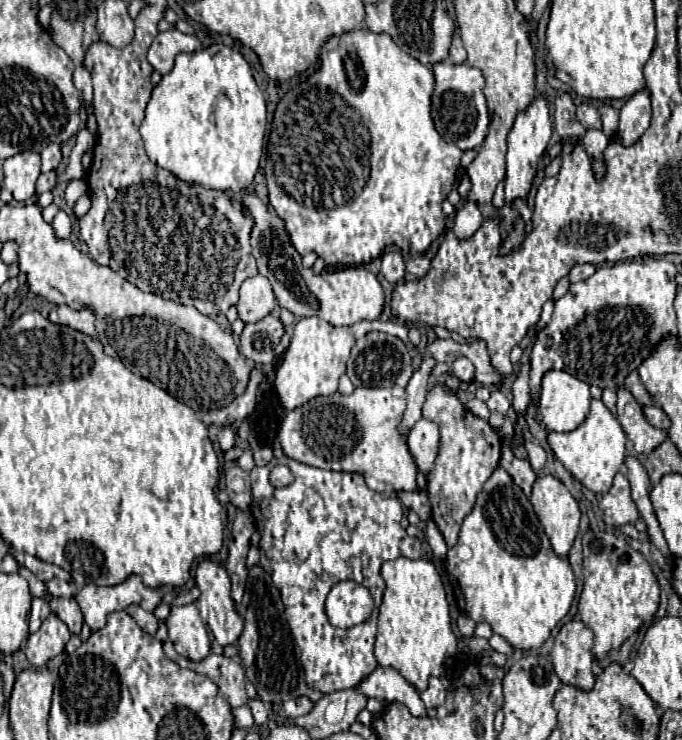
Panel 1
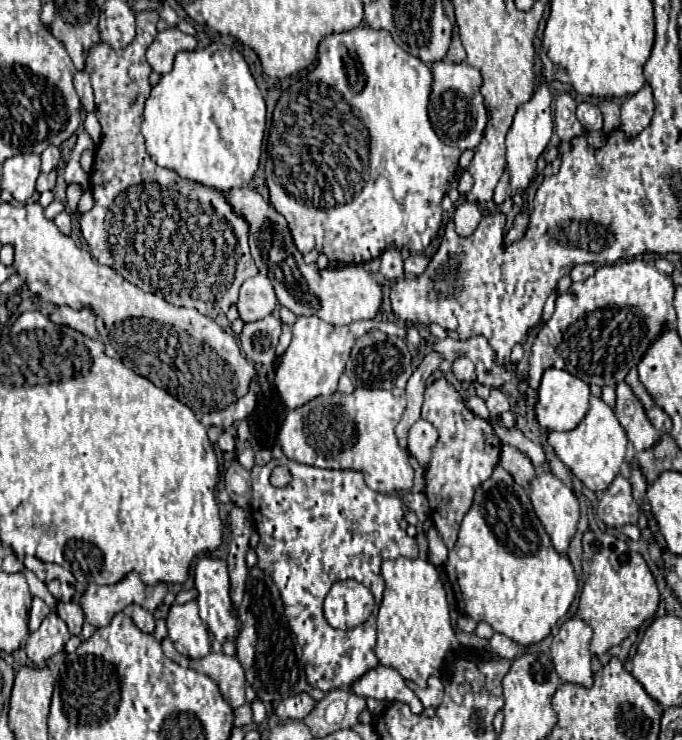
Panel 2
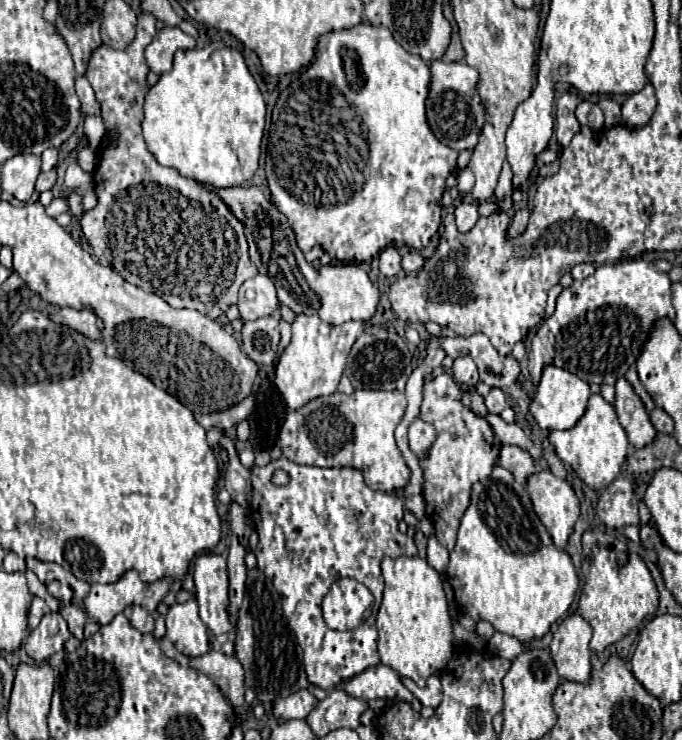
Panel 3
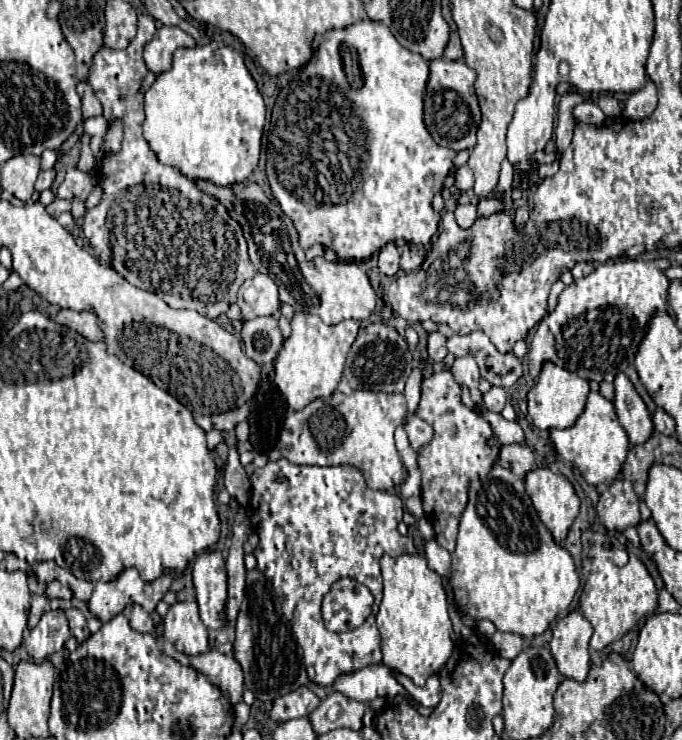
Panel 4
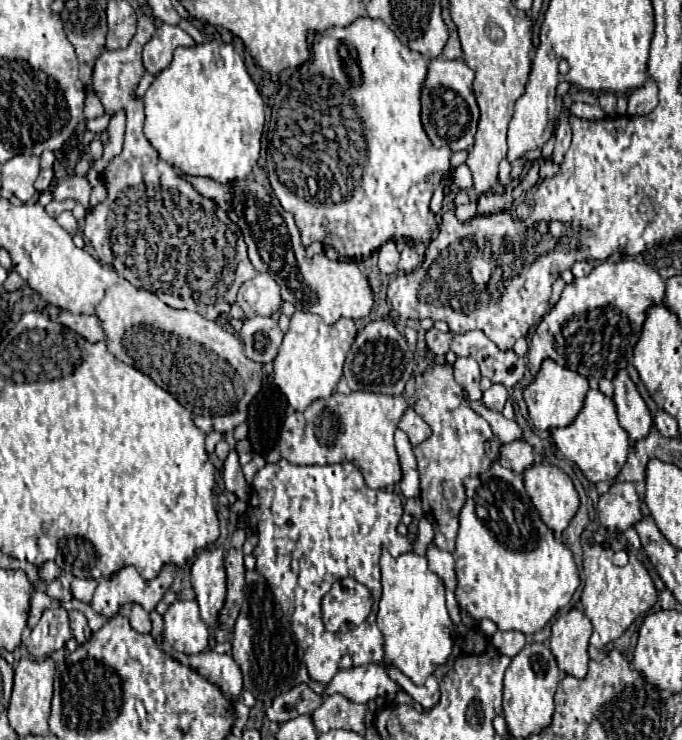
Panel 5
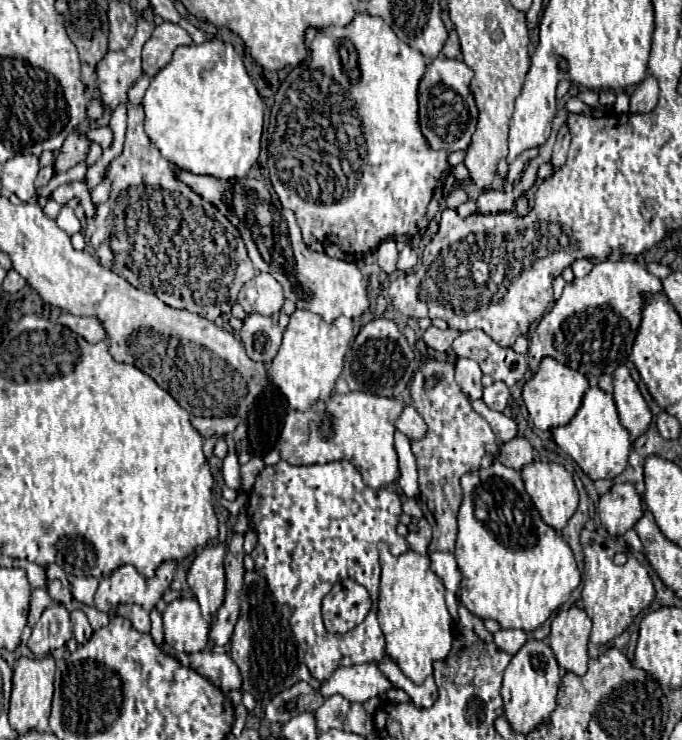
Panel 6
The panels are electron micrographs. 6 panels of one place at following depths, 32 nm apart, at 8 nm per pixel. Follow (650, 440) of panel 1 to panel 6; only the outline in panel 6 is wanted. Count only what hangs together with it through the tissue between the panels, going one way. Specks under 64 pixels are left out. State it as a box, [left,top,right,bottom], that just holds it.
[614,366,652,440]

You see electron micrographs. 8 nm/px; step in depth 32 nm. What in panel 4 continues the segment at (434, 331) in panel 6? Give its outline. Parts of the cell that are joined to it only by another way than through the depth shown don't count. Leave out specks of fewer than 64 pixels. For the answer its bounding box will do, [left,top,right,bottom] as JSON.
[426,332,448,366]

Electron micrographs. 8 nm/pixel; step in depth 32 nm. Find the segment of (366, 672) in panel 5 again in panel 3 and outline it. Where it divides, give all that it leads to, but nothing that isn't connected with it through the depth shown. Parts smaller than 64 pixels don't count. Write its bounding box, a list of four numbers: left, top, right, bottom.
[342,664,422,712]

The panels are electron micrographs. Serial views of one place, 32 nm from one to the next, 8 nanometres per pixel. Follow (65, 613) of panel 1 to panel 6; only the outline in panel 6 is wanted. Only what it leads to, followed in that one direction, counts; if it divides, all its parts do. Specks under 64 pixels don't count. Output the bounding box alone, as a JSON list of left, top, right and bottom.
[70,610,90,644]

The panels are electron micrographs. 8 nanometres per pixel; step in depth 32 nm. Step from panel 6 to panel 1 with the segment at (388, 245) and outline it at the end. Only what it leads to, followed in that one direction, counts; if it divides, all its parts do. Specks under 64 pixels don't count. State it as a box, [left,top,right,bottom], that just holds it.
[382,252,406,284]

